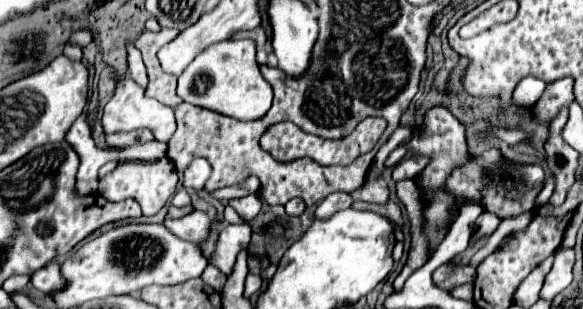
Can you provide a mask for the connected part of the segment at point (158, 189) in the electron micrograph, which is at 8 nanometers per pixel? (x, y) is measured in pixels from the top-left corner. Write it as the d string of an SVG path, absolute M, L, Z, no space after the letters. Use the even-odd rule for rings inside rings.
M163 158L157 162L121 162L111 174L103 176L99 180L99 194L109 202L121 202L125 198L133 198L139 202L145 216L155 216L175 194L179 176L175 172L175 166Z

